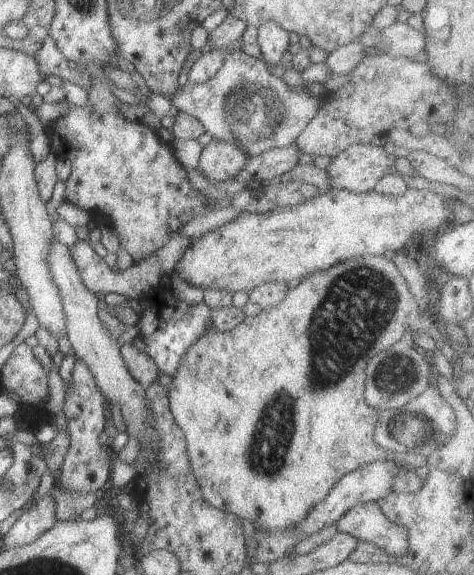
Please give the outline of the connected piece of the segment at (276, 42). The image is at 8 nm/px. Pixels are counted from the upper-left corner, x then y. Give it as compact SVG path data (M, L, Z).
M269 21L258 29L257 43L263 54L263 62L282 63L283 53L291 44L290 33L286 33L276 22Z

